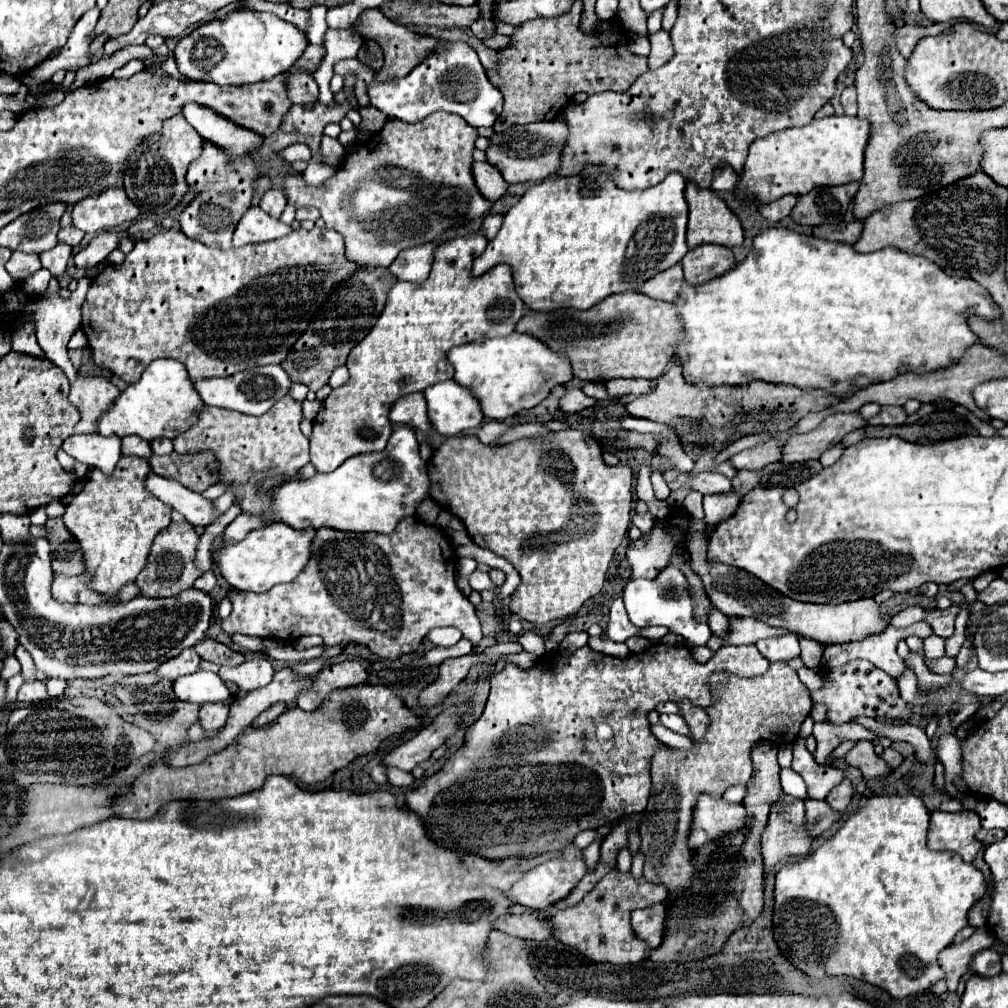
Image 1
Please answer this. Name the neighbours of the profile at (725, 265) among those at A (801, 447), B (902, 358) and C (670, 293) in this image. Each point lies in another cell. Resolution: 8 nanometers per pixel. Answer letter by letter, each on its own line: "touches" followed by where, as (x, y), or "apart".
A: apart
B: touches (712, 279)
C: touches (683, 272)

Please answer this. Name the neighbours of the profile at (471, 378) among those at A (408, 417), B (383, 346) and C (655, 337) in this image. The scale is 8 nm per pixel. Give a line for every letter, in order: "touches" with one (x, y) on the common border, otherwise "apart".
A: apart
B: touches (467, 344)
C: touches (549, 347)

